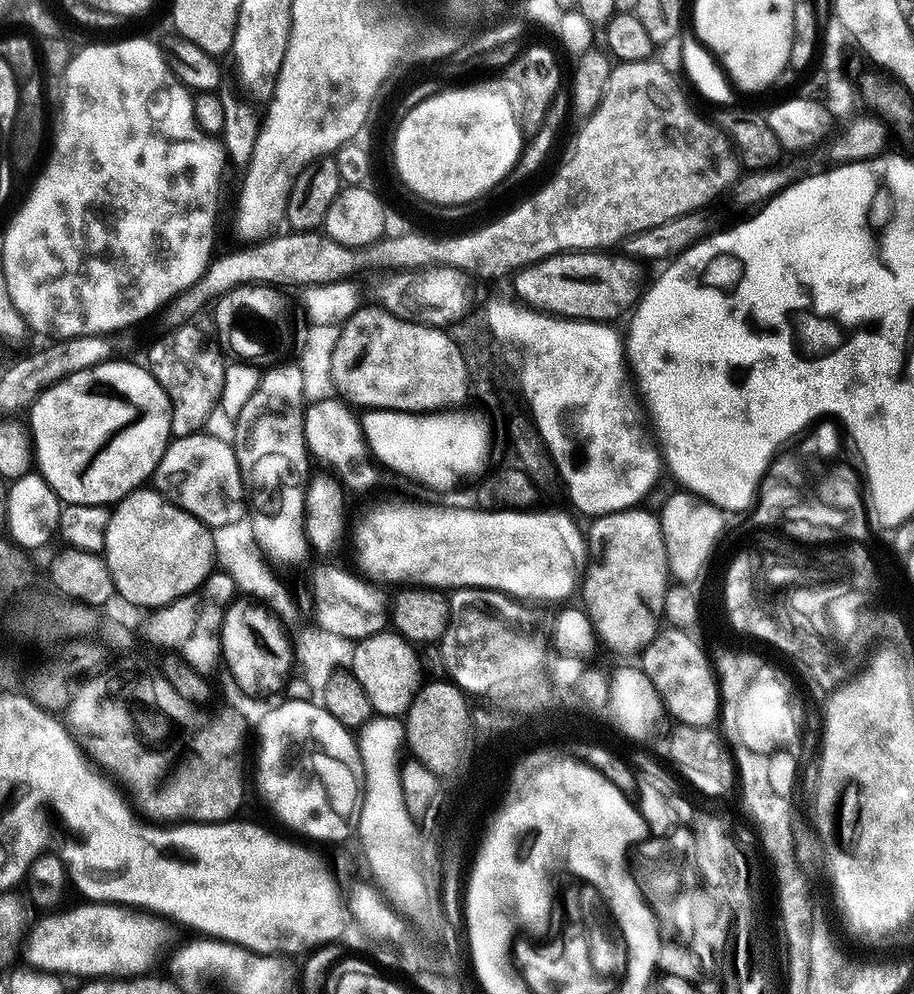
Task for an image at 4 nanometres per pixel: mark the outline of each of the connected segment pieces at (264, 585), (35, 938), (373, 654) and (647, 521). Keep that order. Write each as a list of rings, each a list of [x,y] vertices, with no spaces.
[[[245,518],[238,522],[230,522],[230,526],[222,526],[212,533],[214,550],[216,551],[216,564],[219,571],[230,574],[234,578],[237,589],[245,597],[255,598],[272,609],[272,613],[280,617],[285,625],[291,626],[296,620],[296,600],[293,593],[280,596],[280,586],[285,581],[279,575],[272,573],[273,565],[269,563],[258,542],[254,538],[251,519]]]
[[[79,902],[65,912],[53,911],[44,914],[40,921],[31,925],[22,948],[22,956],[31,967],[42,972],[54,972],[80,978],[131,978],[153,971],[160,959],[165,959],[169,951],[168,943],[172,940],[173,925],[165,917],[115,902]]]
[[[395,630],[378,632],[372,637],[355,641],[350,670],[366,690],[370,706],[377,716],[403,717],[425,683],[424,668],[414,645]]]
[[[637,506],[597,516],[589,524],[592,525],[586,528],[586,536],[589,541],[600,540],[600,557],[593,564],[591,561],[583,573],[582,607],[592,619],[603,647],[605,644],[612,652],[635,657],[661,631],[664,599],[670,587],[666,542],[662,538],[659,515]]]

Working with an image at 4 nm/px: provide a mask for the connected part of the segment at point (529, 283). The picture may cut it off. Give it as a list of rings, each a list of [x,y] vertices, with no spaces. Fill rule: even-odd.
[[[573,250],[560,252],[556,256],[547,256],[537,264],[528,264],[515,273],[516,292],[521,296],[517,297],[527,307],[534,308],[537,312],[546,312],[573,320],[616,322],[624,311],[627,313],[639,301],[646,279],[644,280],[644,272],[640,269],[643,268],[641,261],[623,254],[611,256],[612,254],[608,250]]]

